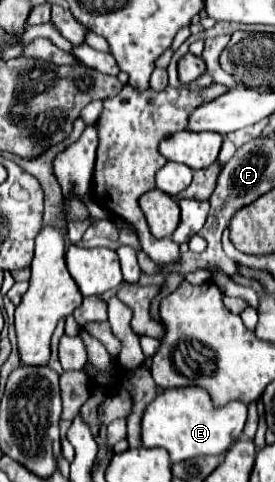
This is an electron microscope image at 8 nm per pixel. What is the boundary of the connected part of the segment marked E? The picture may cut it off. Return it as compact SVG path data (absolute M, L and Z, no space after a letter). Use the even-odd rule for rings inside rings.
M198 386L162 390L146 408L142 418L142 446L166 448L172 462L198 456L224 456L228 448L242 436L246 424L246 404L230 402L214 408L210 394Z

